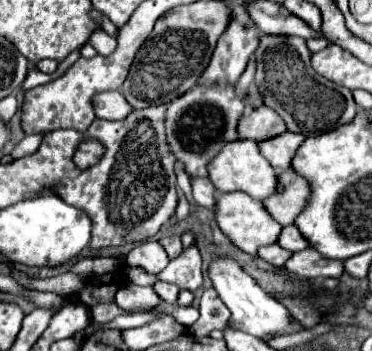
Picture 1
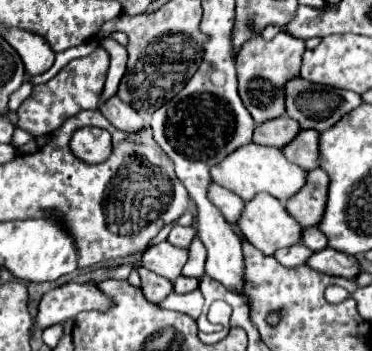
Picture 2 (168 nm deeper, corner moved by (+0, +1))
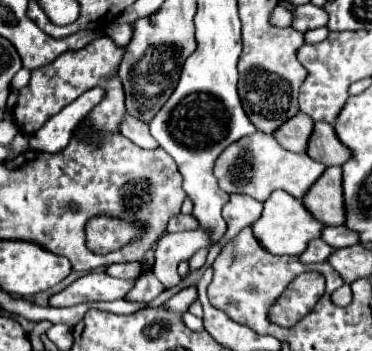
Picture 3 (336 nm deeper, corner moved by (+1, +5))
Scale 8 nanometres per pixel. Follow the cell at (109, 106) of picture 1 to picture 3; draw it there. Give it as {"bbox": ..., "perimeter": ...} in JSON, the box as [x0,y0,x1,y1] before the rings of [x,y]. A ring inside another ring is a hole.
{"bbox":[120,116,158,150],"perimeter":[[[130,116],[124,118],[124,122],[122,122],[122,126],[120,126],[120,132],[122,132],[128,140],[132,140],[136,146],[140,146],[140,148],[148,148],[148,150],[158,148],[158,142],[150,136],[148,124],[144,124],[144,122],[134,122],[134,118],[130,118]]]}

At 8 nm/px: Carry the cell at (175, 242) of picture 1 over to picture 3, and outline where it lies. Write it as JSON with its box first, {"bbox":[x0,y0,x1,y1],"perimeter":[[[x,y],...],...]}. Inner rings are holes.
{"bbox":[168,214,198,232],"perimeter":[[[178,214],[168,222],[168,232],[180,232],[180,230],[194,230],[198,228],[198,220],[194,214]]]}

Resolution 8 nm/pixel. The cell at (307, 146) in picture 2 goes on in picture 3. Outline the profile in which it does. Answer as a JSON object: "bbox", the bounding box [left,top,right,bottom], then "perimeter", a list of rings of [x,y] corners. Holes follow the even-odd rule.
{"bbox":[308,122,352,166],"perimeter":[[[316,122],[314,134],[310,138],[308,156],[322,162],[324,166],[342,166],[350,160],[352,150],[340,142],[332,124]]]}

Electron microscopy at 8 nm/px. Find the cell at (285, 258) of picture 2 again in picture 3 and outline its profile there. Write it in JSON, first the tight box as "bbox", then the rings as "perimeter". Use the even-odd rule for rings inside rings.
{"bbox":[300,238,334,264],"perimeter":[[[318,238],[318,240],[310,242],[310,246],[306,248],[306,252],[304,252],[300,258],[302,258],[302,262],[306,262],[306,264],[312,264],[312,262],[326,262],[332,252],[334,252],[334,248],[328,246],[322,238]]]}

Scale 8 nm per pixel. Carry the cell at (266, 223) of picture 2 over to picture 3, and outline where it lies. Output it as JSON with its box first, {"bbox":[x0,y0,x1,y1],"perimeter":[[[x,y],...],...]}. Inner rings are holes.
{"bbox":[252,190,324,254],"perimeter":[[[276,190],[270,194],[270,198],[264,202],[262,218],[258,218],[258,222],[254,222],[254,226],[252,226],[258,242],[272,254],[302,254],[310,240],[322,236],[322,228],[324,228],[324,224],[308,212],[308,208],[304,206],[302,200],[290,196],[282,190]]]}

